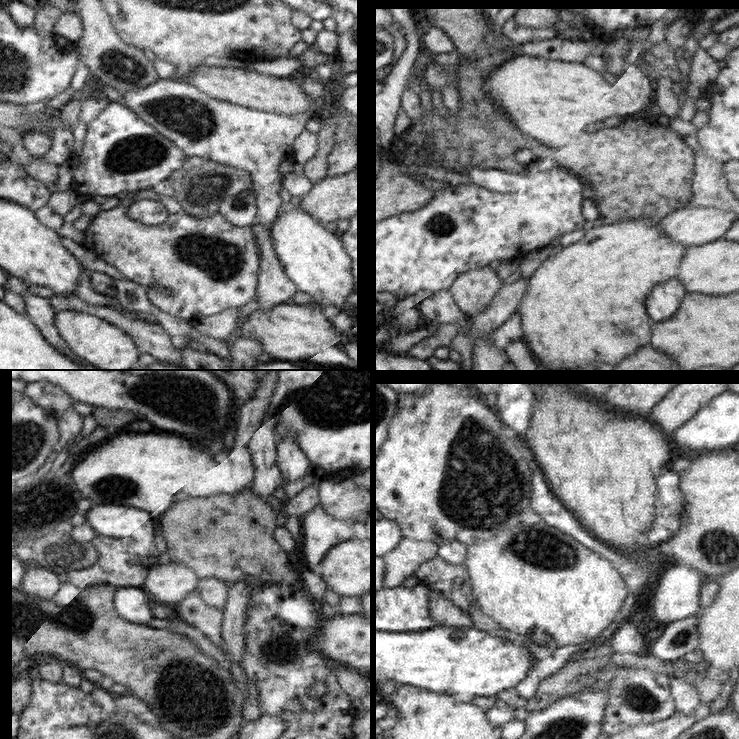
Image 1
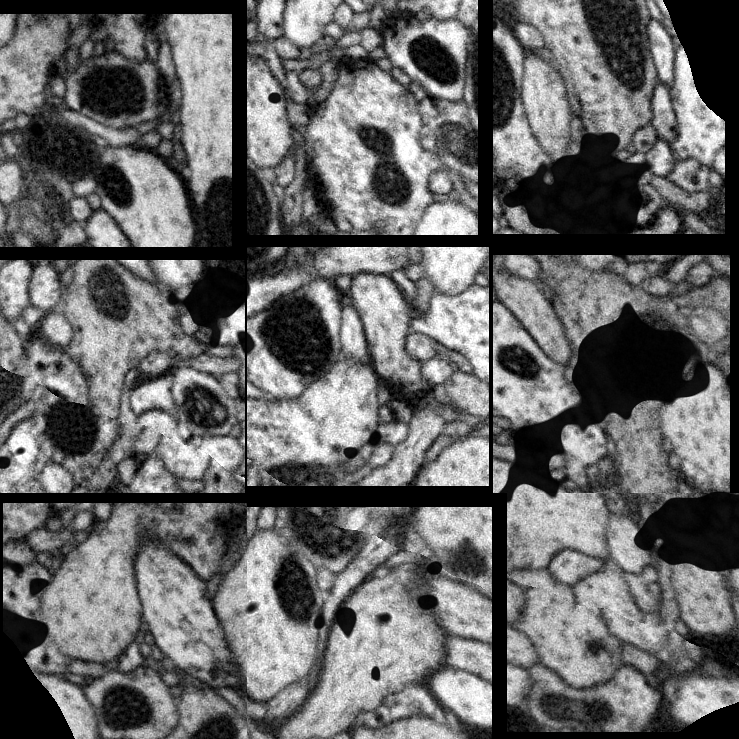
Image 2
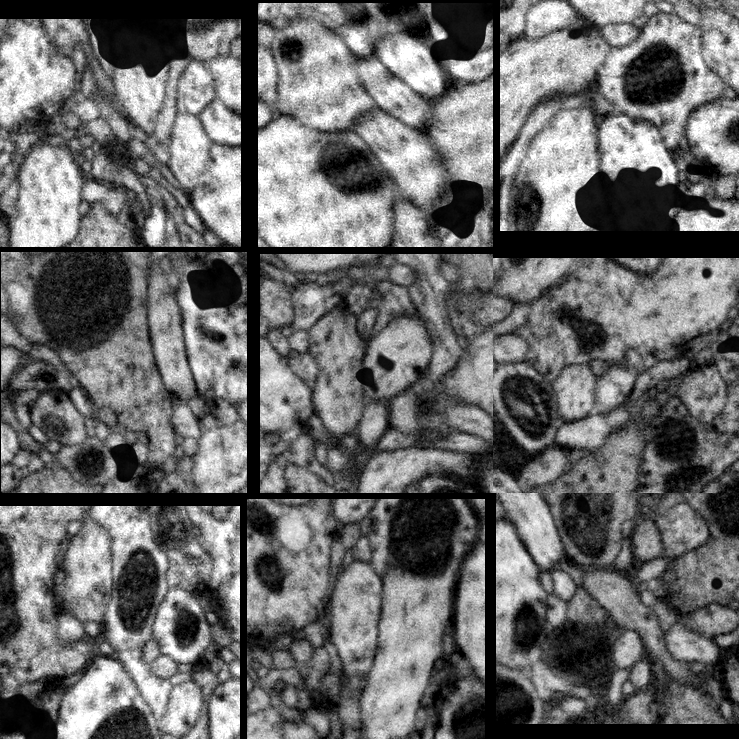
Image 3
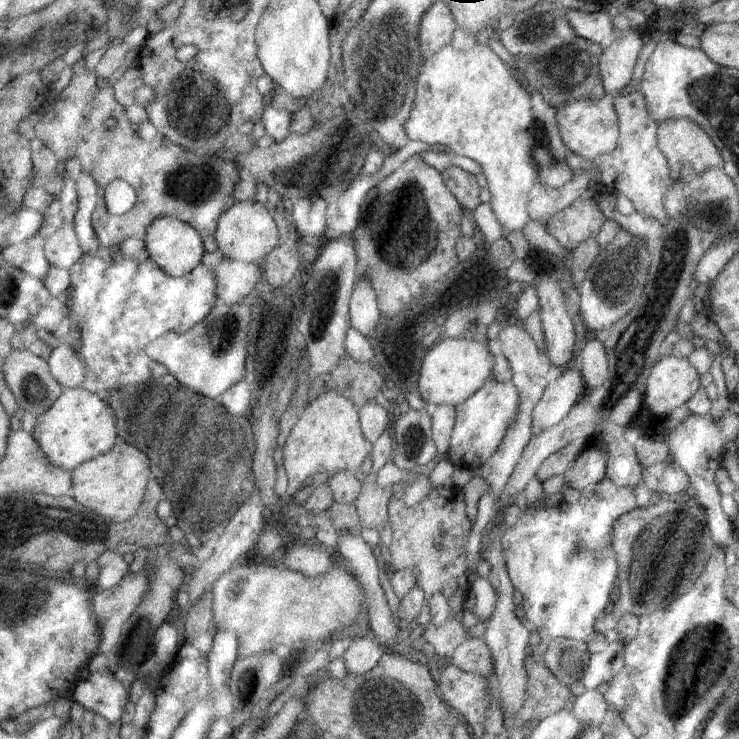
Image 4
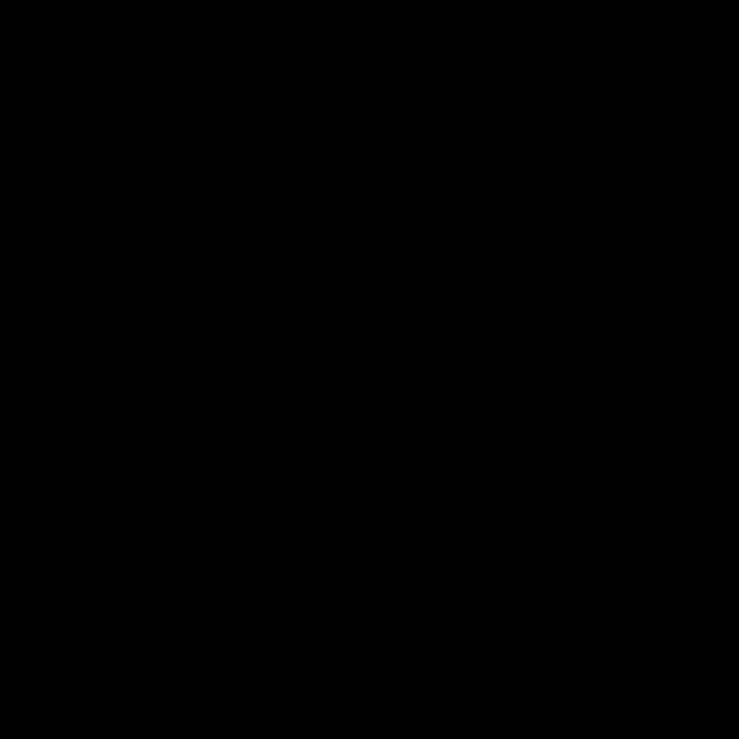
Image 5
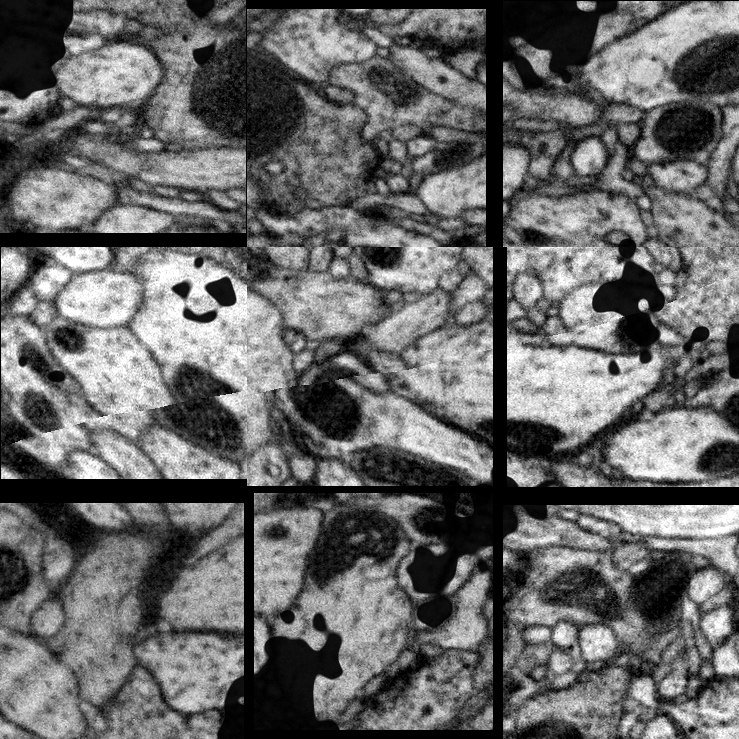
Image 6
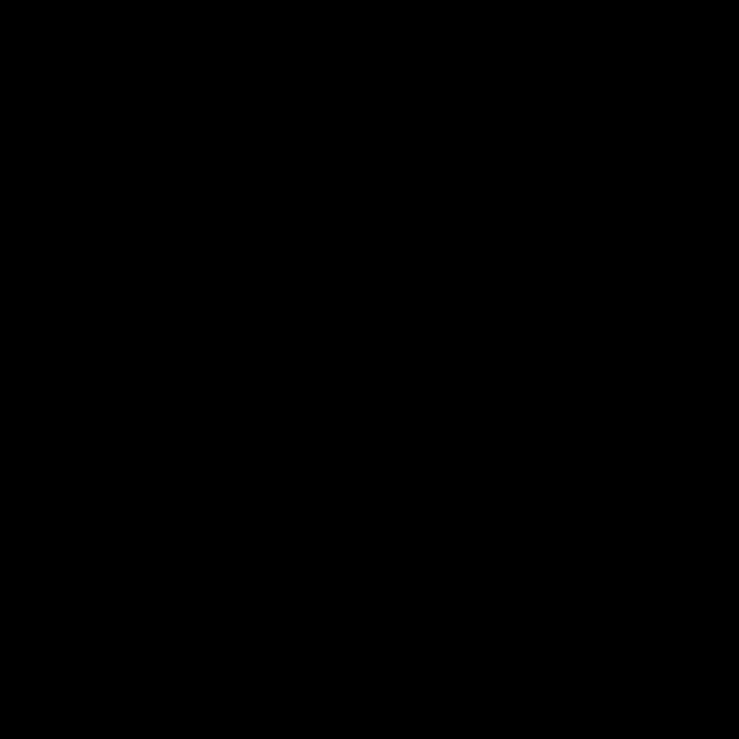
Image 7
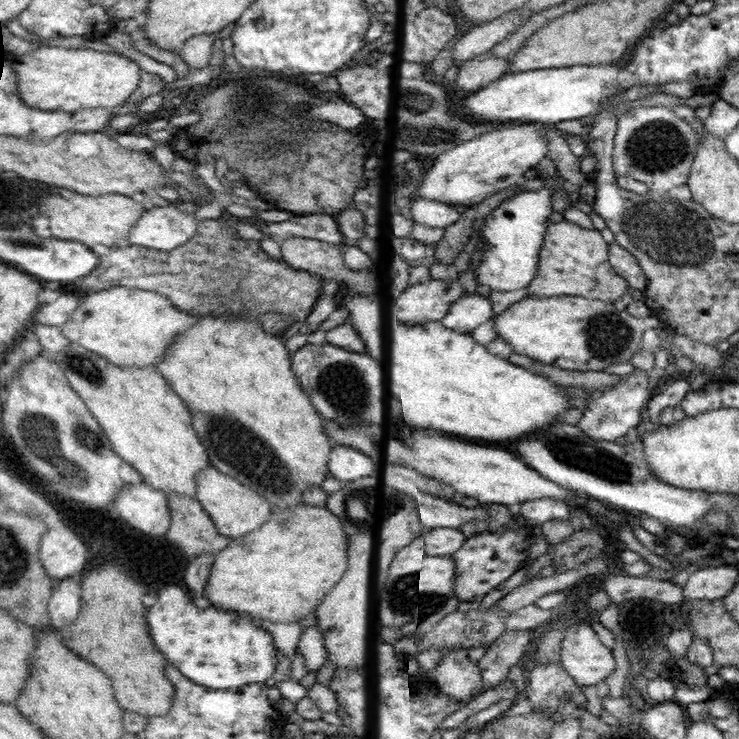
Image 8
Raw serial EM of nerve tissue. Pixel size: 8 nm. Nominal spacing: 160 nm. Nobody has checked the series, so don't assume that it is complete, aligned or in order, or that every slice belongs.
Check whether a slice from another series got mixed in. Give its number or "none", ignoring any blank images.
4

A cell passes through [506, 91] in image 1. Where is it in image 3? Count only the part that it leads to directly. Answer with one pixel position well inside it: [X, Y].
[47, 217]

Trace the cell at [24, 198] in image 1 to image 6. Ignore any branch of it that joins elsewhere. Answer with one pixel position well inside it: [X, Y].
[684, 178]

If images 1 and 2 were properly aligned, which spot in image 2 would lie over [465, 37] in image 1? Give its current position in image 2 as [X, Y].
[704, 293]

